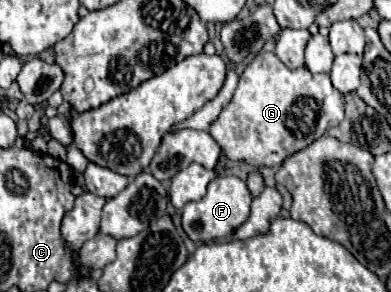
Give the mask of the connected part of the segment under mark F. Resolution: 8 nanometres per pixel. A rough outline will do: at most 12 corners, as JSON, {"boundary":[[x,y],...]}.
{"boundary":[[216,177],[182,209],[194,243],[224,239],[248,219],[242,179]]}

